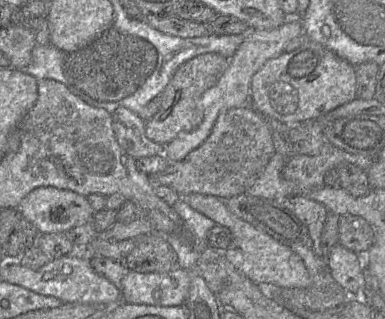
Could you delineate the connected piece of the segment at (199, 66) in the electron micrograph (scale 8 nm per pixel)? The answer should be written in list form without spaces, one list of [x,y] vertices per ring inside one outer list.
[[[206,53],[182,64],[175,71],[170,82],[161,93],[161,108],[145,123],[147,137],[156,143],[167,145],[181,133],[197,129],[204,119],[201,97],[205,91],[217,84],[229,67],[230,61],[231,58],[221,54]]]

